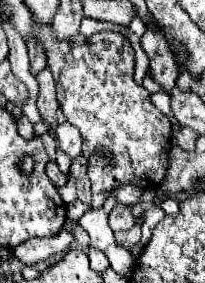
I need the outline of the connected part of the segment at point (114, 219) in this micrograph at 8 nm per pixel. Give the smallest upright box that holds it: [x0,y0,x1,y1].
[110,206,136,232]

